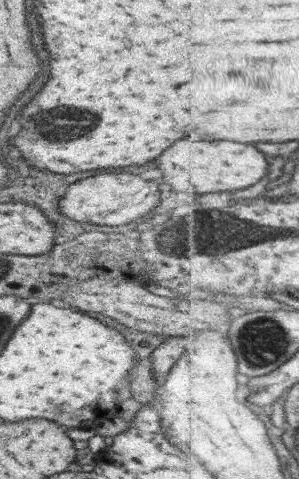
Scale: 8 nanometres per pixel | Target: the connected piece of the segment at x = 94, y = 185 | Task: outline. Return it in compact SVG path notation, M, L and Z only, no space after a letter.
M98 174L82 178L66 188L58 198L57 209L76 222L88 222L100 226L124 226L142 216L152 216L159 208L160 186L152 181L142 180L132 174Z

